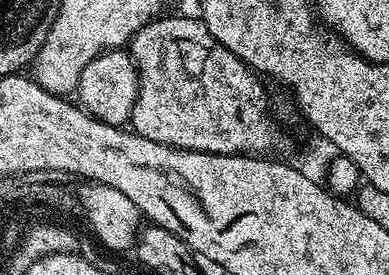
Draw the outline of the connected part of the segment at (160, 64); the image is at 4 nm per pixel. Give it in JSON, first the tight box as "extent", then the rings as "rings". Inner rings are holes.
{"extent":[130,16,284,156],"rings":[[[161,16],[148,23],[145,29],[140,30],[131,40],[130,53],[136,62],[136,68],[140,71],[140,94],[136,97],[136,103],[132,108],[130,119],[131,129],[138,136],[146,136],[146,140],[154,140],[158,144],[176,146],[179,150],[205,150],[208,154],[246,154],[249,156],[268,156],[275,146],[280,146],[284,142],[284,134],[276,130],[272,123],[272,114],[268,111],[268,94],[264,91],[261,75],[257,74],[250,66],[246,66],[241,58],[234,56],[206,28],[206,24],[199,17],[193,18],[168,18]]]}

